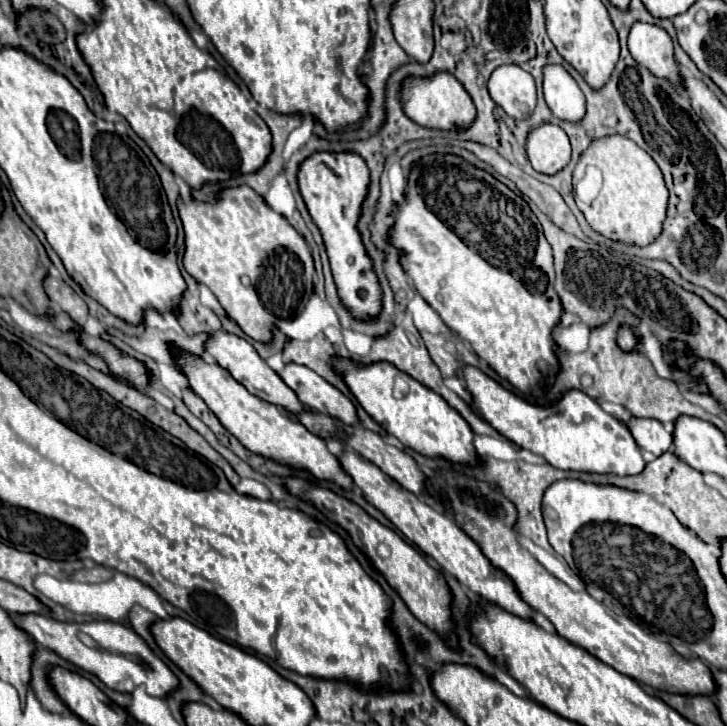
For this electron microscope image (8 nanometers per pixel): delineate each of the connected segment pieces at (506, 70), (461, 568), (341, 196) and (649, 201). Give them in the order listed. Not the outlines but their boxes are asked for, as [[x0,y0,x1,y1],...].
[[487,64,535,118],[339,450,531,618],[297,152,381,318],[577,134,669,246]]

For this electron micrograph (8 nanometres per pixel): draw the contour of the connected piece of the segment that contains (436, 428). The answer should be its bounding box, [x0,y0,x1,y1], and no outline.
[333,356,477,464]

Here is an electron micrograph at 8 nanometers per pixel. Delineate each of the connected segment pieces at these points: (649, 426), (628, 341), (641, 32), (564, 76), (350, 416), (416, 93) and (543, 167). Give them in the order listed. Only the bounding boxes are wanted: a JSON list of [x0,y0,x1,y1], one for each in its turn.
[[627,416,673,456],[617,324,639,352],[627,22,679,86],[543,64,585,122],[277,364,359,424],[401,72,475,130],[527,124,571,174]]

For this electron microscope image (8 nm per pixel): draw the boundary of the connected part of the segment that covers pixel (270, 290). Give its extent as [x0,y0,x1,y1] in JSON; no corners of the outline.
[177,184,315,342]

